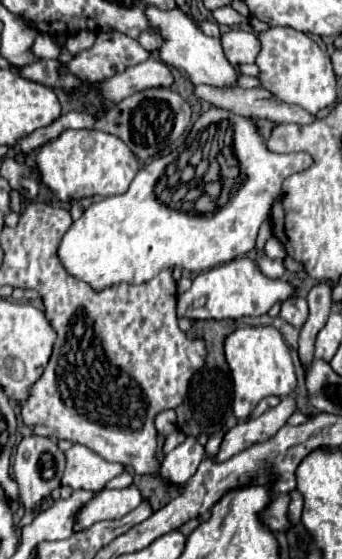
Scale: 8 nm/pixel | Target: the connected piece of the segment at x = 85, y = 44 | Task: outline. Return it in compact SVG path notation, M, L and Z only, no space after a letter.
M81 30L79 34L75 34L75 36L71 38L71 54L77 56L81 50L87 50L89 46L93 46L95 36L97 36L97 34L93 34L91 30Z

